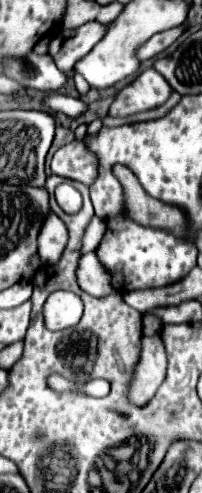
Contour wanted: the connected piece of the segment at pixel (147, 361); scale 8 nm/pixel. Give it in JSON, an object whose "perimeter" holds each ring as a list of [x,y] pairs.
{"perimeter":[[[142,337],[140,362],[128,388],[128,399],[132,404],[141,407],[153,398],[165,379],[167,364],[166,348],[162,338]]]}

